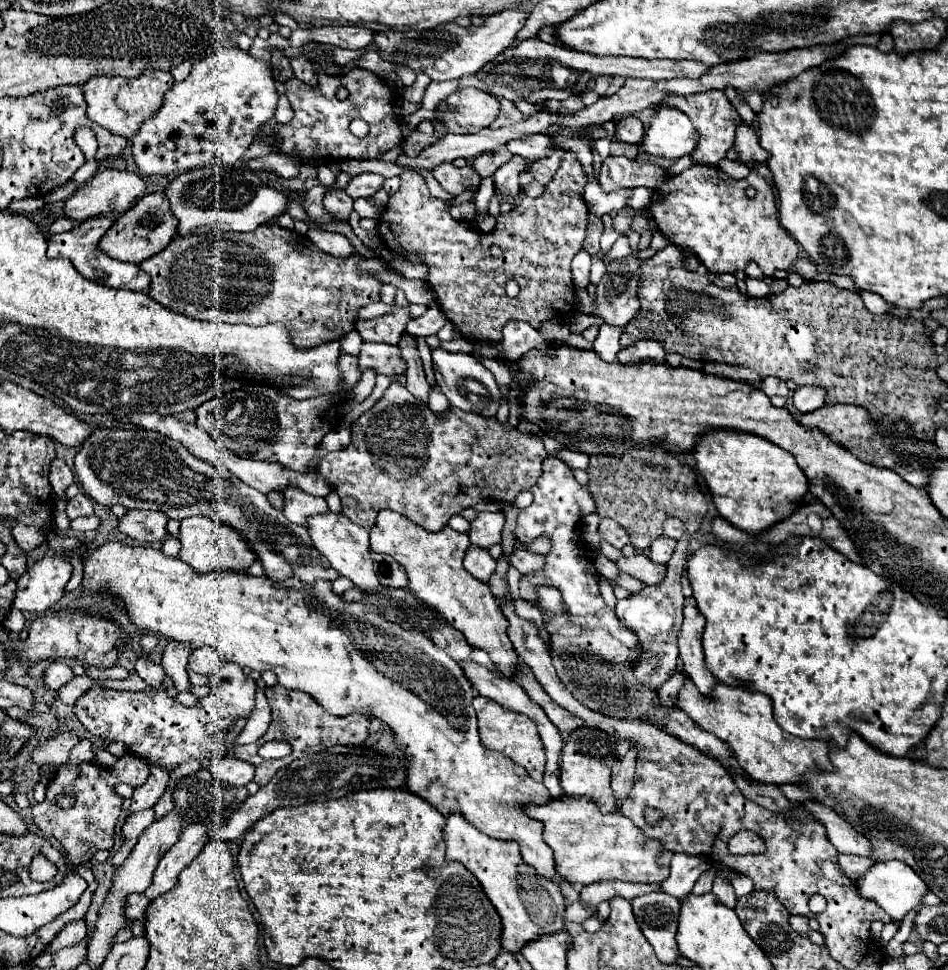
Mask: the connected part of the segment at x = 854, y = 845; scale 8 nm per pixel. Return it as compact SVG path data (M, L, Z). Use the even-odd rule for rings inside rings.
M805 801L805 807L813 813L813 817L817 821L821 821L827 829L827 839L835 845L835 849L839 853L845 855L859 855L859 857L869 857L871 855L871 845L869 839L861 833L857 833L857 829L853 829L853 825L849 825L843 817L839 817L833 809L819 805L815 801Z

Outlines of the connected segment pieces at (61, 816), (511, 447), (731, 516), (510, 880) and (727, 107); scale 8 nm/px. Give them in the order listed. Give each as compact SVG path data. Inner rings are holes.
M131 753L119 759L113 767L97 767L93 763L79 763L79 765L61 765L55 773L55 779L47 787L45 801L33 805L33 819L37 827L45 833L55 837L65 853L71 865L85 865L93 859L93 855L99 849L111 849L115 841L115 825L123 809L123 797L115 793L115 785L127 783L131 787L141 787L149 777L149 769L141 757L133 757ZM63 791L69 791L75 795L77 805L73 809L59 809L55 805L55 797ZM81 849L85 853L81 853Z
M391 383L385 395L353 421L351 431L351 445L327 453L317 473L321 473L341 497L343 515L365 529L371 529L377 511L381 509L403 513L427 531L439 531L447 525L449 517L479 501L515 501L517 493L531 489L541 477L541 465L547 457L539 437L519 433L509 423L499 423L497 419L487 419L477 413L465 413L457 407L449 407L445 413L433 413L427 405L411 405L405 401L403 387L397 383Z
M703 433L693 447L697 471L705 479L713 505L731 525L761 533L795 511L807 495L807 477L795 457L779 445L749 433Z
M461 813L447 815L443 839L447 845L447 859L461 861L481 881L487 897L501 915L505 951L517 953L527 941L563 929L565 901L559 887L539 877L535 869L521 859L519 845L515 841L501 841L483 835L469 821L465 821Z
M709 89L709 91L701 91L701 93L693 93L693 95L665 95L661 101L661 107L673 107L683 111L694 128L699 131L701 139L697 147L691 153L694 163L701 165L717 165L719 159L725 157L725 153L729 151L729 147L735 141L735 127L741 123L739 113L735 111L735 107L731 105L731 101L725 97L723 91L719 89Z

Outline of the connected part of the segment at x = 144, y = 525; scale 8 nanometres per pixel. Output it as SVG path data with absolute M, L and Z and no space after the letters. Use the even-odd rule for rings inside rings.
M131 509L119 521L119 529L131 539L141 537L141 543L153 543L159 541L159 537L167 537L167 521L169 517L165 517L165 513Z

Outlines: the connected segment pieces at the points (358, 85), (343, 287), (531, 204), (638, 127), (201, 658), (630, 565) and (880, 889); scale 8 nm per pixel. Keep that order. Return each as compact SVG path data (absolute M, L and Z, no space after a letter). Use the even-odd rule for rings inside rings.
M321 65L313 67L317 69L319 77L317 89L305 85L297 77L285 81L285 95L295 111L295 117L287 125L277 123L275 119L269 121L269 125L265 125L265 129L261 129L261 133L257 133L255 139L279 135L279 141L275 141L275 151L285 153L295 161L307 165L327 165L331 161L347 157L375 159L381 153L401 145L403 123L399 121L399 115L395 115L395 89L389 89L389 85L385 85L385 81L381 81L379 75L367 69L355 69L341 77L329 77L327 73L321 73ZM339 87L345 87L349 91L349 97L339 99ZM355 119L363 119L369 125L367 137L359 139L349 131L349 125Z
M265 223L253 233L209 233L201 237L175 237L161 253L149 257L139 267L151 277L147 295L171 311L203 321L267 325L283 323L299 349L311 349L343 337L355 327L357 311L379 301L381 281L359 269L363 257L353 251L349 257L333 257L317 249L309 237L281 229L277 223Z
M565 153L561 167L553 175L553 179L545 185L543 195L531 199L525 197L515 209L507 215L499 215L497 225L491 233L477 233L465 223L455 221L449 215L449 207L445 201L435 199L425 179L419 173L405 171L401 173L401 187L395 195L391 195L385 213L379 219L379 235L383 235L387 247L395 253L421 253L423 263L429 265L427 281L431 283L437 303L447 315L451 323L459 329L459 333L469 341L501 341L501 329L509 319L521 319L529 325L537 327L541 321L555 317L557 313L567 313L573 309L575 287L571 281L571 259L581 251L581 243L585 241L587 231L587 205L583 201L583 187L587 185L587 173L581 167L581 161L575 153ZM491 245L501 247L501 255L491 255ZM515 279L521 287L515 299L507 297L505 283Z
M629 115L629 117L623 117L619 121L615 121L615 137L619 141L627 141L627 143L639 143L641 137L643 137L643 123Z
M201 647L201 649L195 649L189 657L189 669L199 673L199 675L209 675L213 673L215 669L219 667L219 657L213 649L209 647Z
M635 553L631 557L619 557L615 565L621 573L629 573L631 577L643 581L645 585L657 585L659 581L663 581L663 575L667 571L665 565L657 565L641 553Z
M901 861L875 863L873 869L869 869L869 873L865 873L863 879L857 881L857 885L865 899L877 901L887 911L887 915L895 921L901 921L911 909L919 907L923 903L923 895L929 891L925 881L921 881L921 877L917 877L917 873L913 873L913 869L909 869L909 865Z

